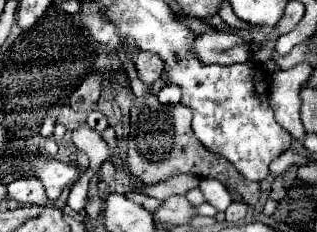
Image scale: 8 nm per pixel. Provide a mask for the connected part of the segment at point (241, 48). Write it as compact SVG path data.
M205 33L193 41L193 53L203 65L233 65L247 63L249 47L247 41L235 33Z

